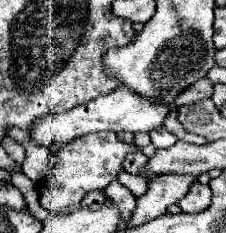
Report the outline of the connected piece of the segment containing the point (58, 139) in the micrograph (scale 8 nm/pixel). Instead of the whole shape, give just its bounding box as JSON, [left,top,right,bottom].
[30,87,174,151]

